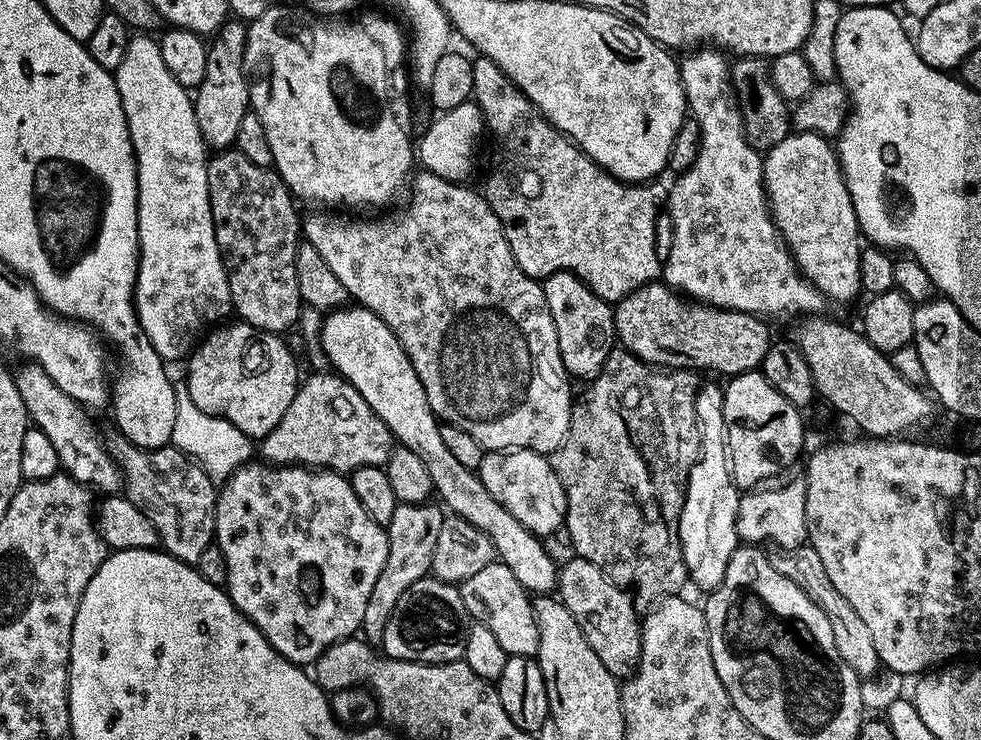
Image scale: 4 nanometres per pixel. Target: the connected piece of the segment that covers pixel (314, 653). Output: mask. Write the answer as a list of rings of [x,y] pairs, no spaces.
[[[249,462],[243,464],[235,474],[223,481],[216,498],[216,535],[214,542],[226,554],[226,570],[228,582],[226,591],[234,606],[268,639],[270,646],[278,654],[282,654],[291,664],[301,666],[315,665],[316,660],[326,649],[340,640],[355,637],[361,631],[362,614],[366,614],[366,601],[374,591],[374,582],[378,582],[378,574],[382,574],[382,566],[386,566],[388,553],[388,534],[385,525],[374,522],[370,514],[358,502],[358,494],[354,494],[352,481],[347,475],[331,470],[313,470],[307,466],[289,464],[273,466],[267,462]]]

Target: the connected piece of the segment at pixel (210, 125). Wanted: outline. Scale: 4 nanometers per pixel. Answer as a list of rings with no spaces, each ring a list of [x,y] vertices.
[[[228,18],[216,29],[208,44],[206,78],[194,90],[196,121],[205,145],[212,150],[228,150],[238,138],[238,125],[250,110],[248,74],[244,70],[247,27],[239,19]]]

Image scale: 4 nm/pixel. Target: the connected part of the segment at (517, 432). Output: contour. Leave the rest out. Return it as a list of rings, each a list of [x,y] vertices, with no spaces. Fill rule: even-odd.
[[[431,170],[422,171],[424,172],[418,173],[419,171],[417,171],[415,175],[411,177],[410,189],[412,188],[412,197],[409,198],[408,205],[406,205],[401,212],[396,212],[393,216],[384,216],[381,220],[335,220],[332,216],[312,216],[308,220],[307,217],[302,224],[303,235],[306,237],[307,243],[312,244],[314,250],[318,250],[318,254],[322,254],[322,258],[326,258],[326,266],[330,266],[330,270],[334,270],[334,274],[338,274],[338,282],[342,282],[342,286],[348,292],[349,297],[359,305],[371,309],[372,312],[382,317],[386,324],[390,326],[390,330],[400,339],[400,345],[406,350],[406,354],[410,358],[410,362],[414,366],[414,370],[418,374],[422,386],[426,390],[426,398],[430,402],[434,414],[443,421],[443,423],[453,424],[462,430],[466,430],[466,434],[473,436],[473,438],[489,452],[507,452],[513,448],[525,448],[526,450],[551,454],[555,452],[557,446],[568,437],[568,427],[570,426],[572,405],[574,403],[574,392],[572,396],[573,381],[570,379],[568,371],[564,368],[562,354],[558,350],[558,334],[554,330],[554,318],[550,318],[550,310],[546,306],[546,294],[544,293],[541,281],[533,280],[532,277],[525,274],[518,266],[518,262],[510,250],[510,242],[506,238],[504,228],[500,225],[500,219],[494,214],[494,210],[488,205],[487,199],[485,199],[481,193],[479,196],[474,189],[467,188],[469,186],[467,183],[450,180],[448,177],[440,175],[438,172]]]

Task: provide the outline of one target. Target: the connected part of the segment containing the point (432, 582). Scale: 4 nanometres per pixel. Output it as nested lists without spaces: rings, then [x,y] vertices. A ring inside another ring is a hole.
[[[429,574],[423,580],[414,582],[414,586],[410,586],[410,590],[398,598],[398,606],[394,606],[390,622],[386,622],[383,655],[389,656],[391,660],[409,660],[423,664],[449,664],[462,660],[468,631],[473,623],[466,610],[466,602],[462,602],[459,587],[437,580]]]

